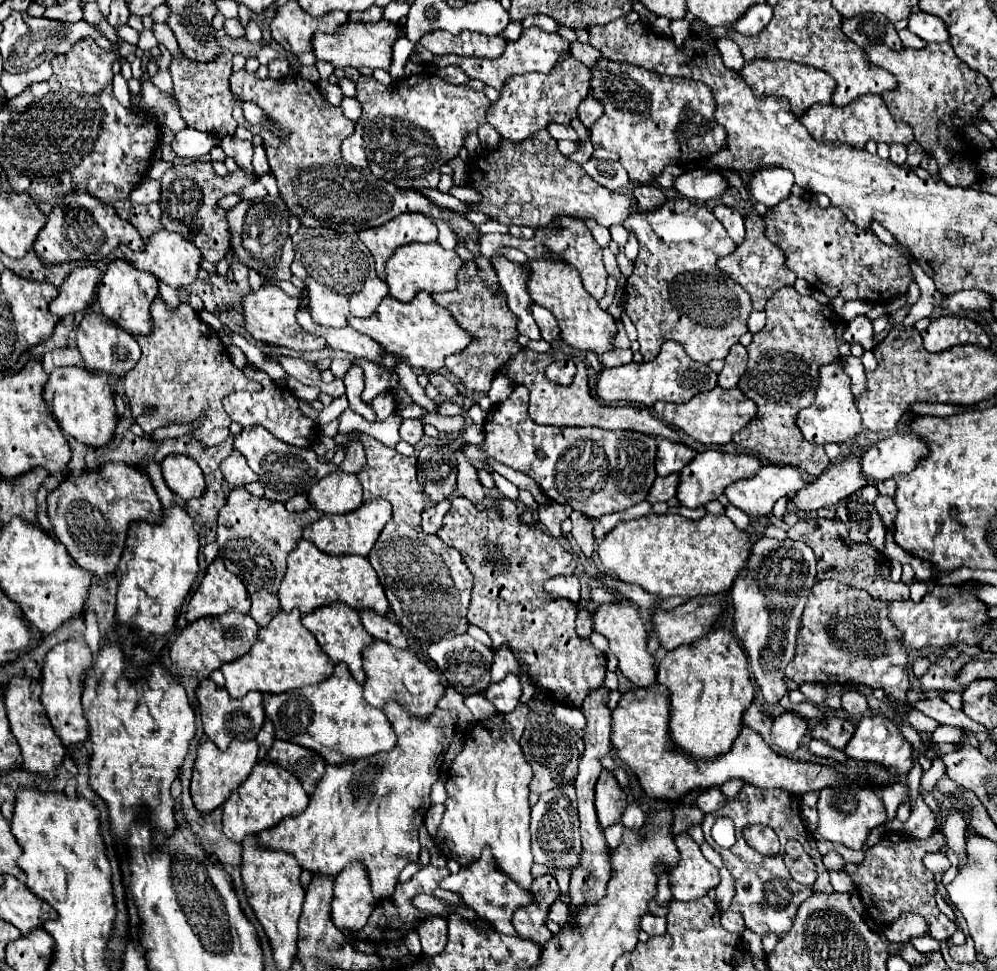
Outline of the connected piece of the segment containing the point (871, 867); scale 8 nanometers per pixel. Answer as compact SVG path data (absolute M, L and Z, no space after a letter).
M937 831L933 833L927 841L911 837L911 835L899 835L899 833L891 833L885 835L879 843L875 843L863 863L853 865L853 863L845 863L843 871L851 875L855 889L867 909L867 913L879 923L879 925L889 925L891 921L895 921L901 913L917 913L921 917L927 919L929 923L929 935L937 941L943 939L951 939L951 935L955 933L955 923L945 917L937 905L935 905L935 879L933 873L925 869L925 865L921 863L923 855L927 851L939 851L939 847L945 845L945 837Z

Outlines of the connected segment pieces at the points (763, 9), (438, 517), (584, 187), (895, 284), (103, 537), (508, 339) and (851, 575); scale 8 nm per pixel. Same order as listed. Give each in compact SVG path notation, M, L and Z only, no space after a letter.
M767 3L755 5L735 25L731 25L731 27L713 27L711 31L717 37L725 37L727 31L739 31L743 35L759 35L759 31L763 31L763 27L767 27L767 23L771 21L771 15L773 15L771 5L767 5Z
M447 499L441 501L441 503L437 503L437 505L427 507L423 511L423 523L421 523L423 531L429 533L429 535L435 535L441 529L443 517L449 513L449 509L451 509L451 501L447 501Z
M545 129L525 143L497 147L477 157L471 163L469 185L475 185L475 189L483 195L483 201L471 203L471 207L503 225L525 225L539 229L547 227L547 223L555 223L557 217L571 215L575 219L593 219L603 227L611 227L623 225L623 221L631 215L629 197L607 191L595 183L581 165L559 153L557 141Z
M791 195L783 203L771 207L771 211L763 219L767 225L767 231L765 231L767 239L773 241L777 247L781 247L785 253L785 267L791 269L797 277L805 279L813 289L823 291L831 299L843 297L849 301L861 299L869 303L887 305L895 295L907 293L913 281L913 273L909 267L911 259L907 253L899 251L893 245L885 245L873 231L863 231L855 227L855 223L851 223L847 215L843 215L843 211L839 211L837 207L821 209L815 201Z
M107 463L97 471L67 477L49 493L47 503L57 541L67 547L67 553L81 569L87 569L97 579L115 573L125 547L127 529L133 521L161 523L163 517L163 507L147 473L125 463Z
M473 261L465 263L459 271L459 285L455 291L451 293L435 293L433 299L449 309L455 319L459 321L459 325L469 331L471 335L475 335L475 343L471 343L471 347L467 347L465 351L461 351L459 355L451 355L445 359L445 367L459 377L459 381L465 385L465 389L469 391L477 391L477 393L487 393L491 387L491 381L497 377L499 369L505 367L505 363L509 361L511 355L515 355L521 345L517 341L519 333L517 333L517 319L511 313L511 309L507 307L507 299L505 293L501 295L493 295L487 285L483 283L483 279L479 277L479 269L475 267Z
M799 519L797 525L789 529L789 537L795 541L807 543L817 557L817 581L835 579L845 585L865 589L873 599L891 601L891 599L909 599L909 585L893 583L889 577L889 561L885 555L869 545L859 545L849 539L847 527L837 519Z

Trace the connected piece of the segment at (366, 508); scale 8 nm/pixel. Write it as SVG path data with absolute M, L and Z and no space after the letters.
M383 499L363 503L359 509L347 515L323 515L319 521L303 529L303 539L311 541L319 551L327 555L367 555L379 537L379 531L391 519L391 505Z

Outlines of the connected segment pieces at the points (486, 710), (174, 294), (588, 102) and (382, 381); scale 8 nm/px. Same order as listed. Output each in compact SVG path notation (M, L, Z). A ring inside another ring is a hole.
M481 693L465 697L465 705L471 709L471 713L475 715L477 721L483 721L483 719L489 719L491 715L497 715L497 709Z
M159 283L158 294L170 308L174 308L180 304L178 291L165 283Z
M587 95L587 99L583 99L583 103L579 105L579 111L577 111L577 113L579 113L581 123L583 123L587 129L591 129L591 125L603 115L603 105L599 103L599 99Z
M353 359L355 365L359 365L365 373L365 391L363 391L363 401L371 403L375 395L379 395L381 391L389 389L389 387L397 387L399 385L399 377L395 373L387 373L383 371L379 365L367 361L367 359Z

